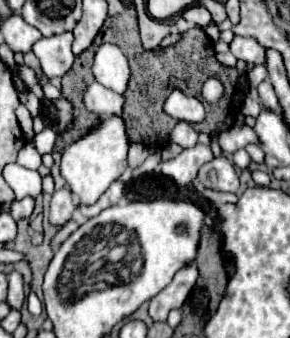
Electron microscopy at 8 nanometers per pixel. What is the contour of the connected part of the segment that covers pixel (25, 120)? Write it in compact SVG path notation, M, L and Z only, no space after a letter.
M18 105L18 109L16 109L16 117L18 117L18 123L20 123L20 127L22 127L22 133L24 133L24 137L28 139L28 141L32 141L32 137L34 137L34 129L32 129L32 117L30 117L30 111L26 109L26 105Z

